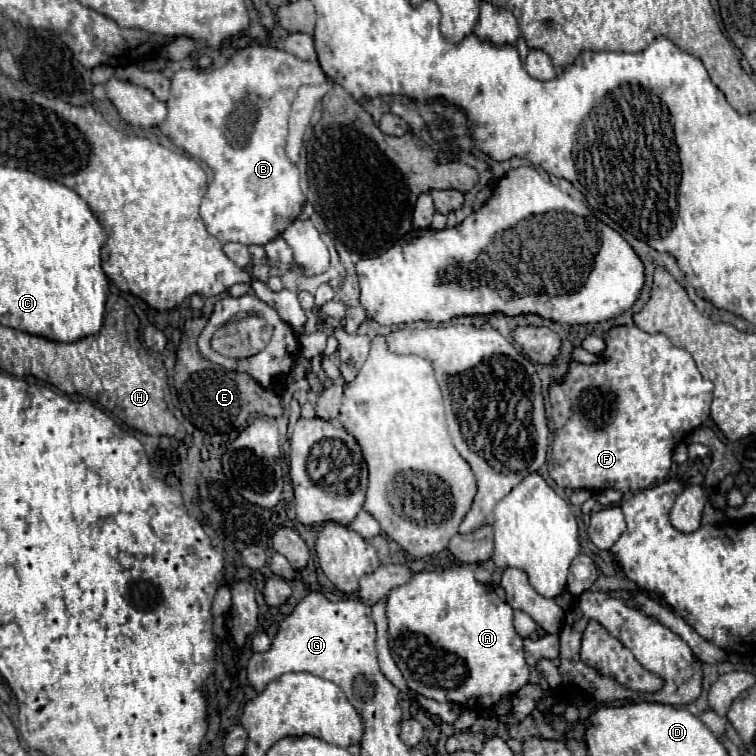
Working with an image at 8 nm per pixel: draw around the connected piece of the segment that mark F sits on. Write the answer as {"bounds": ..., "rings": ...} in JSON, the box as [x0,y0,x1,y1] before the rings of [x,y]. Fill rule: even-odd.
{"bounds":[549,326,713,494],"rings":[[[617,326],[611,328],[605,334],[607,340],[607,350],[603,352],[607,356],[605,362],[599,364],[579,364],[579,362],[571,362],[569,366],[569,374],[565,378],[563,384],[551,384],[549,388],[549,402],[551,402],[551,414],[553,414],[553,424],[555,424],[555,432],[553,432],[553,454],[549,460],[549,476],[555,480],[557,486],[561,488],[583,488],[583,490],[591,490],[591,492],[603,492],[607,488],[615,488],[623,494],[629,492],[637,492],[643,488],[649,488],[655,484],[661,484],[671,468],[671,456],[673,450],[677,446],[677,440],[681,440],[683,436],[687,436],[693,428],[699,428],[707,418],[709,418],[709,406],[713,400],[713,384],[711,380],[703,378],[691,358],[691,354],[683,348],[677,348],[671,344],[671,340],[663,334],[647,334],[643,330],[639,330],[637,326]]]}

